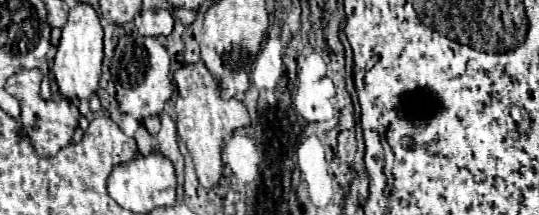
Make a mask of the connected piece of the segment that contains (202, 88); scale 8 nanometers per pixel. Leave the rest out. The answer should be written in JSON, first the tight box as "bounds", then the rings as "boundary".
{"bounds":[174,62,250,188],"boundary":[[[204,62],[186,64],[186,66],[178,68],[174,72],[174,84],[178,88],[178,100],[176,100],[178,134],[190,150],[190,156],[196,164],[196,174],[198,174],[200,184],[206,188],[212,188],[218,184],[218,180],[222,176],[222,164],[220,164],[222,142],[236,128],[250,124],[248,110],[240,100],[236,100],[236,98],[224,100],[220,96],[218,84],[216,84],[214,76],[208,72]]]}

